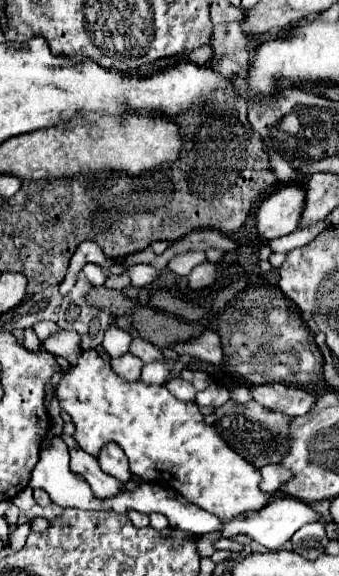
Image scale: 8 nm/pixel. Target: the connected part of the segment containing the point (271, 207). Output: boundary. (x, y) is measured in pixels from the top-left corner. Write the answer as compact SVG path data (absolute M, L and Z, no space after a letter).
M291 183L279 187L265 199L257 211L257 233L265 239L277 239L297 229L305 209L305 185Z

